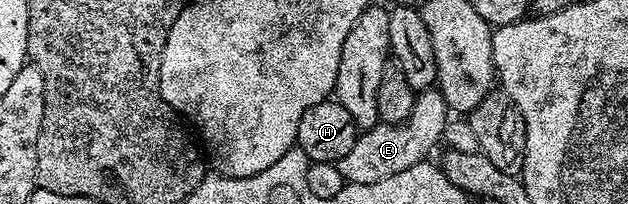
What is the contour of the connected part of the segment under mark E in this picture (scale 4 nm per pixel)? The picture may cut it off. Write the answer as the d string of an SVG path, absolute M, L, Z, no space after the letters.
M436 87L426 88L425 91L416 93L413 101L413 109L408 118L402 124L382 124L377 123L373 128L366 128L360 133L355 142L355 146L351 146L351 150L347 150L347 154L343 154L343 158L336 160L336 166L345 179L346 184L370 184L371 182L383 182L383 178L391 178L391 174L403 174L403 170L407 170L411 166L422 163L426 159L425 156L432 150L436 144L442 143L441 135L447 123L447 105L445 99L441 97L440 91Z

